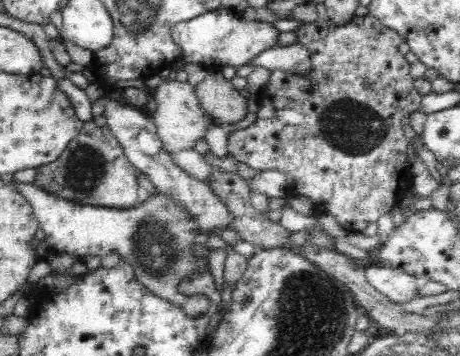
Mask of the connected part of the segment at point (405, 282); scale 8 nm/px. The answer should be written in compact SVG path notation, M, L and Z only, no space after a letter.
M365 264L365 277L377 291L395 304L403 305L415 297L418 287L418 279L402 269L392 268L389 265Z

